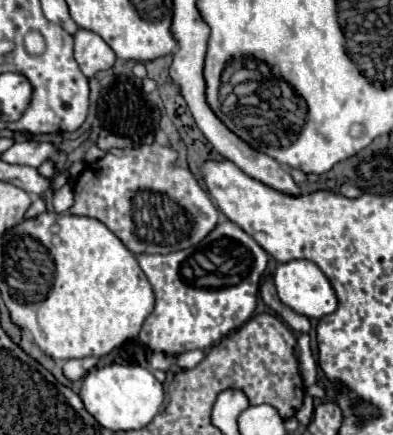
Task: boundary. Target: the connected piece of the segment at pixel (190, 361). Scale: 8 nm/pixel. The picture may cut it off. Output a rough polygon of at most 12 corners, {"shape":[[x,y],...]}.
{"shape":[[201,350],[179,354],[179,368],[195,368],[203,360]]}

